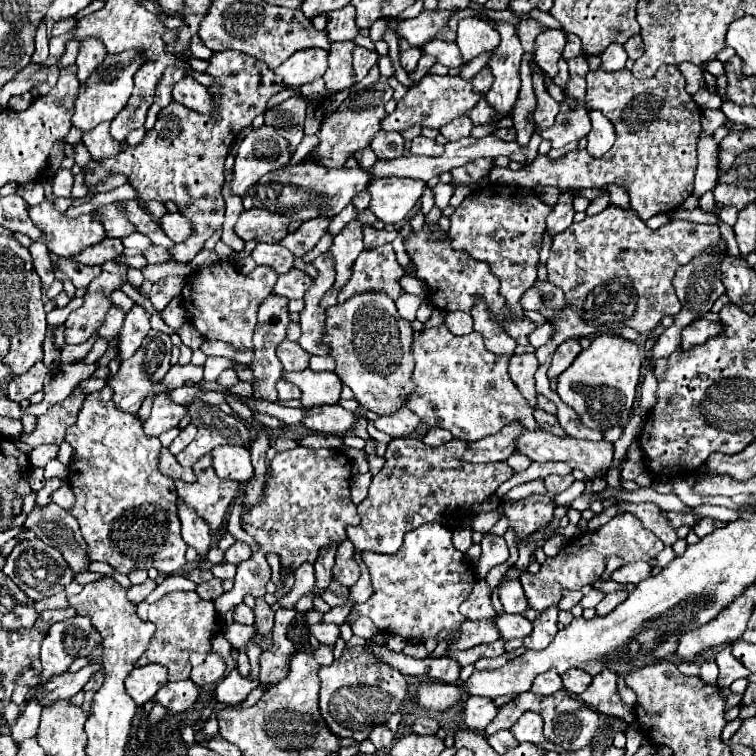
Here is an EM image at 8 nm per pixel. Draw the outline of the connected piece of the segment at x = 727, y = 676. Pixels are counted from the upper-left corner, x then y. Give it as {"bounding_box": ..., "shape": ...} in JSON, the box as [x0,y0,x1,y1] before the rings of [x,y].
{"bounding_box":[715,644,751,688],"shape":[[[727,644],[721,652],[717,652],[715,656],[715,662],[719,666],[719,680],[717,684],[721,688],[725,686],[731,686],[737,678],[747,678],[751,672],[731,654],[731,644]]]}

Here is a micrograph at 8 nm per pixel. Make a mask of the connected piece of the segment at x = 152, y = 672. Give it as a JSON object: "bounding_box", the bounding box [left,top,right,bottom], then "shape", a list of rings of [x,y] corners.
{"bounding_box":[125,664,167,706],"shape":[[[159,664],[133,668],[131,674],[125,678],[125,690],[139,706],[151,700],[157,694],[159,686],[163,684],[167,684],[167,670],[165,666],[159,666]]]}

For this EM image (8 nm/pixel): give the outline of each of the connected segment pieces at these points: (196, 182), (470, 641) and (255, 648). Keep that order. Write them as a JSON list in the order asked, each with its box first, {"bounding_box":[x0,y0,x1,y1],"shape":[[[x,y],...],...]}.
[{"bounding_box":[85,50,285,262],"shape":[[[225,50],[215,54],[209,60],[209,68],[207,74],[211,74],[215,78],[215,86],[211,88],[211,94],[215,98],[215,114],[213,116],[203,116],[203,114],[195,114],[193,110],[187,110],[185,106],[171,102],[171,106],[165,108],[165,112],[159,114],[159,122],[155,124],[155,128],[151,132],[145,134],[143,142],[135,148],[125,148],[121,150],[117,156],[107,158],[103,162],[95,162],[91,160],[87,170],[85,170],[85,186],[93,188],[99,182],[103,182],[109,176],[115,174],[125,174],[127,182],[133,186],[135,190],[135,200],[141,208],[145,208],[147,202],[151,202],[151,198],[157,198],[159,202],[175,202],[179,212],[187,218],[191,218],[195,232],[193,236],[187,239],[187,242],[175,244],[170,254],[177,262],[189,262],[203,246],[205,242],[223,226],[223,214],[225,214],[225,202],[221,196],[221,184],[223,184],[223,164],[225,158],[229,154],[229,142],[233,146],[233,142],[237,140],[239,132],[247,126],[251,126],[253,118],[265,112],[265,106],[269,102],[269,98],[277,92],[281,92],[285,88],[283,78],[279,78],[273,70],[267,70],[265,62],[259,62],[257,58],[251,58],[249,54],[243,54],[239,50]]]},{"bounding_box":[449,618,499,650],"shape":[[[485,618],[485,620],[465,620],[461,626],[461,636],[457,642],[451,644],[449,650],[467,650],[477,644],[485,642],[495,642],[499,640],[499,630],[495,626],[495,618]]]},{"bounding_box":[247,640,261,678],"shape":[[[250,640],[247,644],[247,655],[251,663],[251,672],[249,672],[247,678],[257,678],[259,676],[260,667],[258,660],[261,653],[261,647],[254,640]]]}]

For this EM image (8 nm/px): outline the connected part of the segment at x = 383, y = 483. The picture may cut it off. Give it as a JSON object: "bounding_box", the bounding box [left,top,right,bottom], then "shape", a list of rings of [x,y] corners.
{"bounding_box":[347,438,513,554],"shape":[[[393,438],[387,444],[385,468],[373,476],[367,498],[357,506],[361,524],[347,526],[347,538],[353,542],[353,546],[357,550],[395,554],[401,548],[403,536],[429,520],[459,526],[463,518],[471,516],[473,504],[485,502],[495,494],[499,484],[513,476],[513,468],[507,462],[465,462],[465,450],[467,442],[459,438],[453,438],[437,448],[425,446],[417,438]]]}

